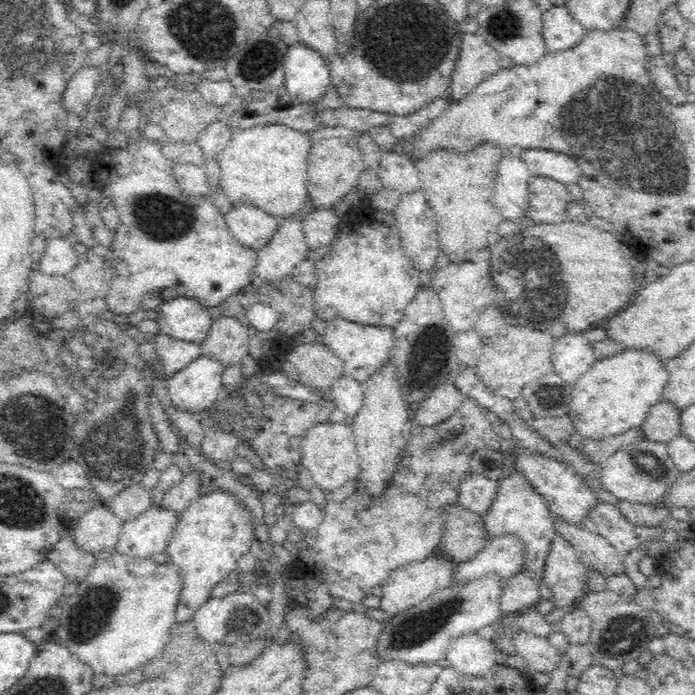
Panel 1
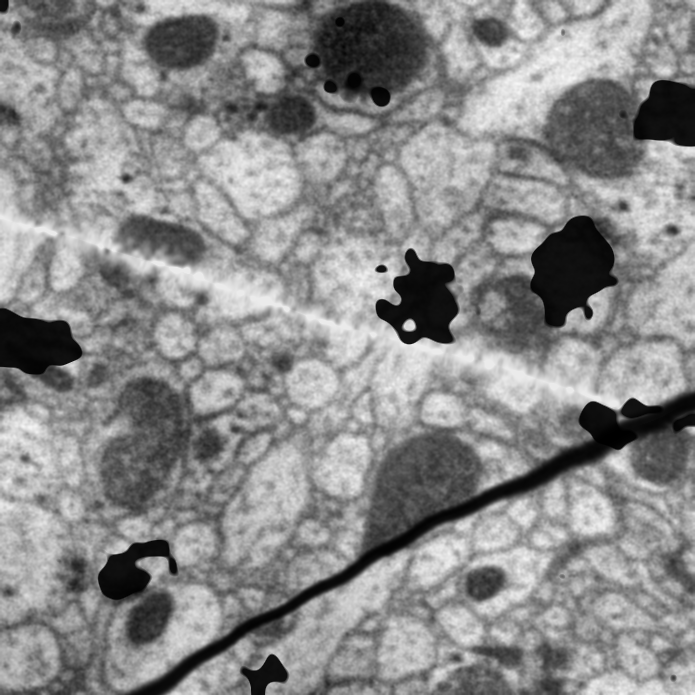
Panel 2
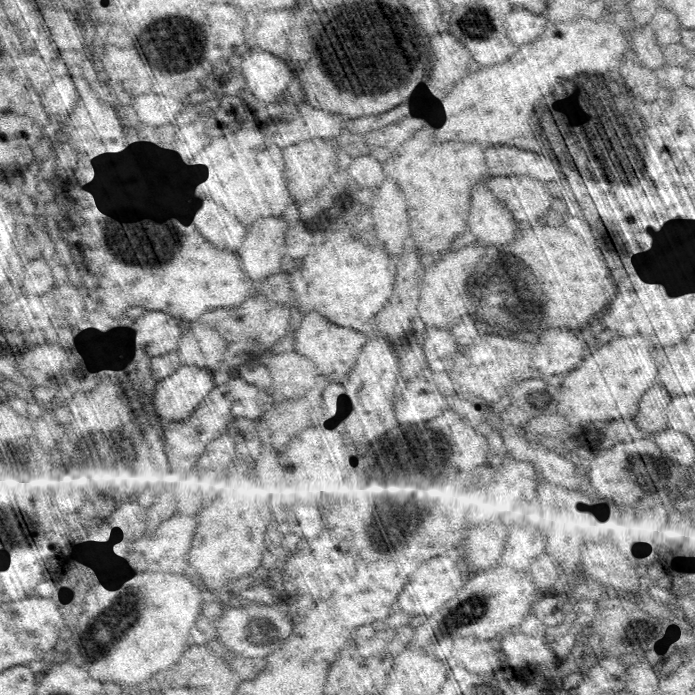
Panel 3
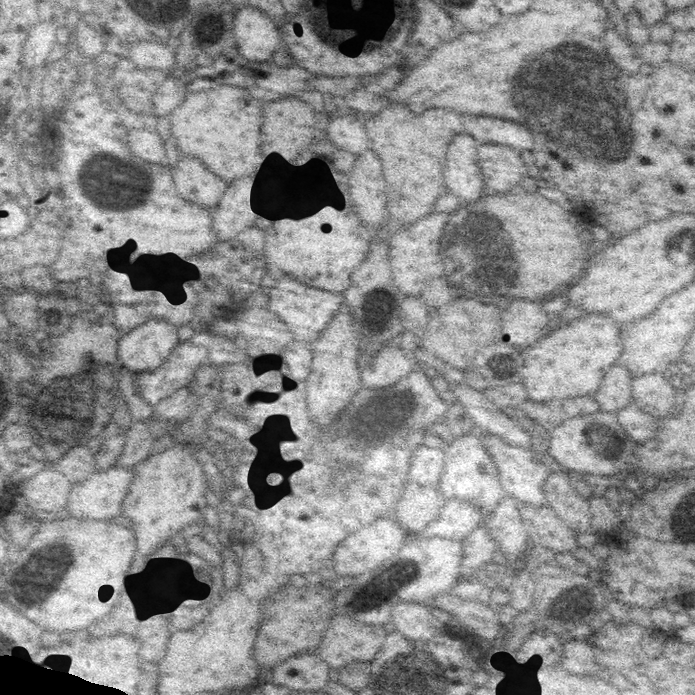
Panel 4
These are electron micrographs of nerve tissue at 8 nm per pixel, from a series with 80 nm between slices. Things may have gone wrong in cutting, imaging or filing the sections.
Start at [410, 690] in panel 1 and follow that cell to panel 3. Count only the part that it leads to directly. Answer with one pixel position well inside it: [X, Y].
[415, 675]

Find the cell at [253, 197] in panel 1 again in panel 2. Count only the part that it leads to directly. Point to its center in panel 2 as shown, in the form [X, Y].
[258, 171]

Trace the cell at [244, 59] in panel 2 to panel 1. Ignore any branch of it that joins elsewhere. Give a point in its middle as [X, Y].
[307, 75]

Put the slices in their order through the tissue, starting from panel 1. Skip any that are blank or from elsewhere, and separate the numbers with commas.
1, 4, 3, 2

